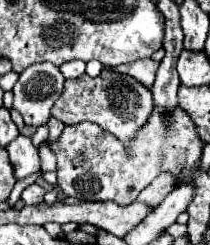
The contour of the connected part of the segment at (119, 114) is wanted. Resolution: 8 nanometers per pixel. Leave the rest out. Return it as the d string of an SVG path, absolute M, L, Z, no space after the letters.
M104 67L102 73L94 79L88 75L82 75L78 79L68 79L64 83L60 99L52 107L52 115L66 125L74 125L80 121L94 121L102 129L114 133L120 141L128 141L128 137L134 137L134 133L146 123L146 117L150 117L152 107L154 101L148 87L140 85L130 75L122 75L110 67Z

